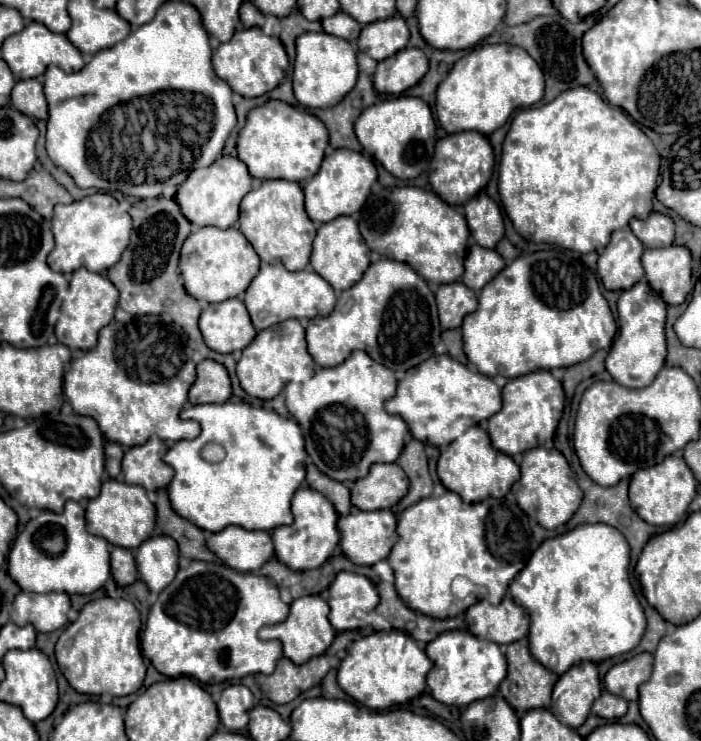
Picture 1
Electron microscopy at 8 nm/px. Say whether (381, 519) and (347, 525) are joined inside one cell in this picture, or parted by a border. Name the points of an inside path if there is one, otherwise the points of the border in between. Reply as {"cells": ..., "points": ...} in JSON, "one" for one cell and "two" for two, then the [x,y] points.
{"cells":"one","points":[[376,528]]}

